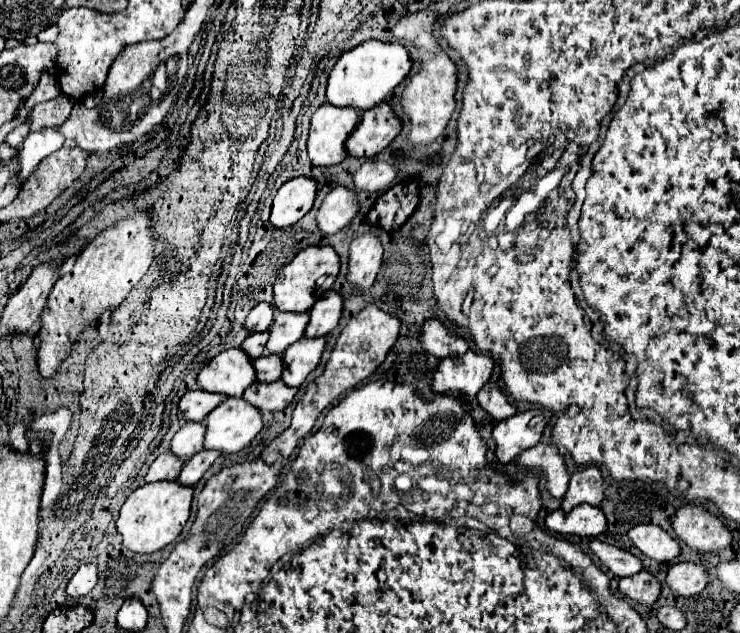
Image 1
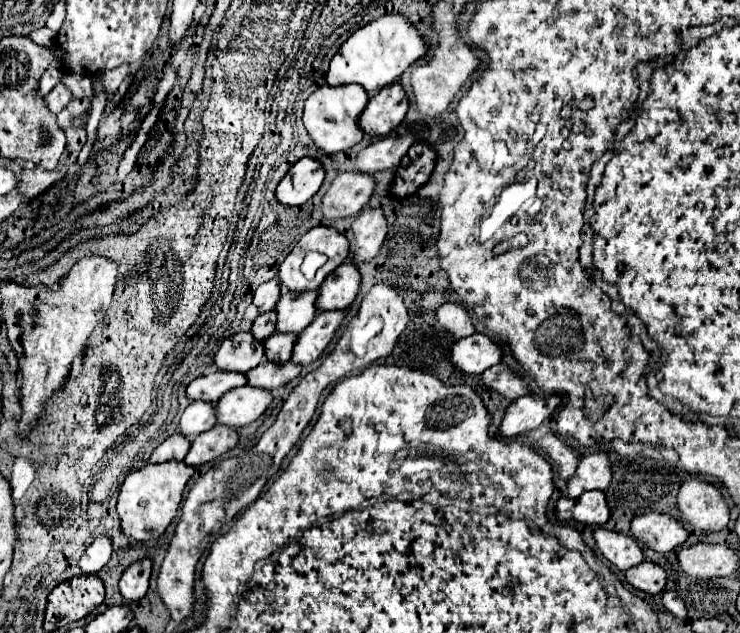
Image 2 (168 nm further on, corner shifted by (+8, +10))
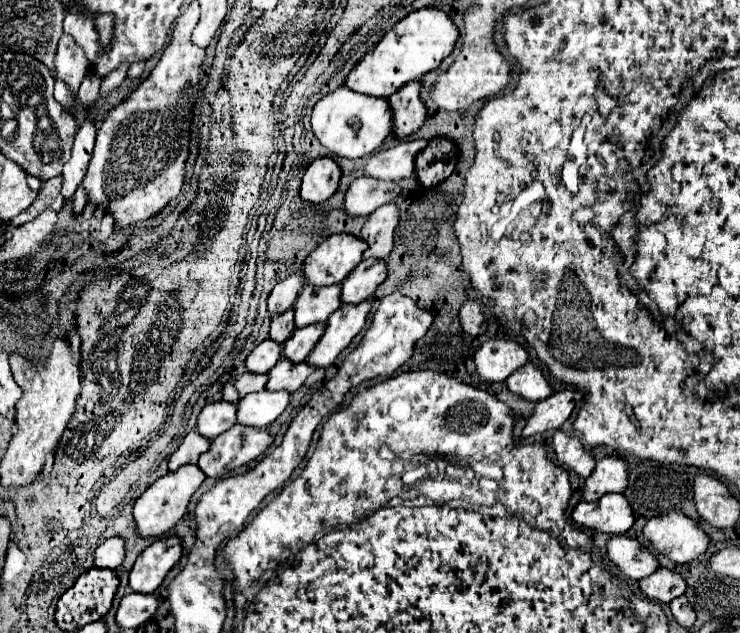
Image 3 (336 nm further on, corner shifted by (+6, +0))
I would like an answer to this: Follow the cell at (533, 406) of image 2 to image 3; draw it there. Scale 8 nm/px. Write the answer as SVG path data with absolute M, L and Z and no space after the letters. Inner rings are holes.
M561 390L555 392L553 396L537 402L533 416L529 418L527 426L523 428L523 436L533 436L545 430L557 430L563 426L563 422L571 416L573 408L577 406L577 402L583 400L583 392L581 390Z

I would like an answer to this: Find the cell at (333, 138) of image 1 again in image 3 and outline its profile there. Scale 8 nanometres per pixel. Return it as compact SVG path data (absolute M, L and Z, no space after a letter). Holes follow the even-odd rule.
M345 86L321 98L313 108L313 132L317 140L335 156L341 158L361 158L377 150L385 138L393 132L391 108L385 98L375 98L367 94L353 92Z

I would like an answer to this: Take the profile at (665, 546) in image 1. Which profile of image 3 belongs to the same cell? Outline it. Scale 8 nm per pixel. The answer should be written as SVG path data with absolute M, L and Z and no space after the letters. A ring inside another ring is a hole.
M681 512L651 518L643 534L659 554L665 554L677 564L687 564L703 556L711 542L699 522Z

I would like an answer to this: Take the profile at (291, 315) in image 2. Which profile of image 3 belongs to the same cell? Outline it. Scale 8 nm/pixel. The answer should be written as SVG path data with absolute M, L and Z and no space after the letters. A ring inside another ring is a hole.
M305 284L295 302L295 326L303 328L327 318L341 306L341 284L319 288Z

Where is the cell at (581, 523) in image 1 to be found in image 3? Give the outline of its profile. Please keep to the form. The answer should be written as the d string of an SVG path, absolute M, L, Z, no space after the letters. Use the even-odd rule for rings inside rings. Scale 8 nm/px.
M605 494L597 502L579 502L573 522L605 534L625 534L635 524L635 514L623 494Z

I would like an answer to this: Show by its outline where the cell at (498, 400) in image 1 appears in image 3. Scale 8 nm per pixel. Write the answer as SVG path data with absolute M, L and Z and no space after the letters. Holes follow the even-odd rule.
M525 364L523 368L515 370L509 378L507 378L507 386L511 392L523 396L525 400L531 400L531 402L539 402L539 400L545 400L547 396L553 394L553 388L551 384L547 382L543 370L535 364Z

